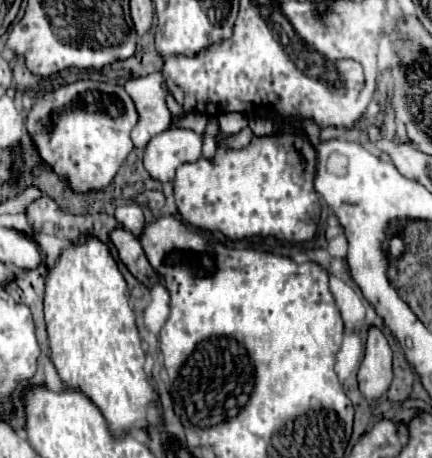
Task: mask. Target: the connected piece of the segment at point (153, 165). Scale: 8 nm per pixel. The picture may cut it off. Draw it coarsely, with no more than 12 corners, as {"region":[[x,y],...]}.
{"region":[[172,128],[154,136],[144,168],[168,182],[202,156],[202,134]]}

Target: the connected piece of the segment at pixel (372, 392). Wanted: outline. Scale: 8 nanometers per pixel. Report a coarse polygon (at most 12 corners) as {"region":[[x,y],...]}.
{"region":[[370,328],[358,386],[376,402],[392,382],[392,350]]}

